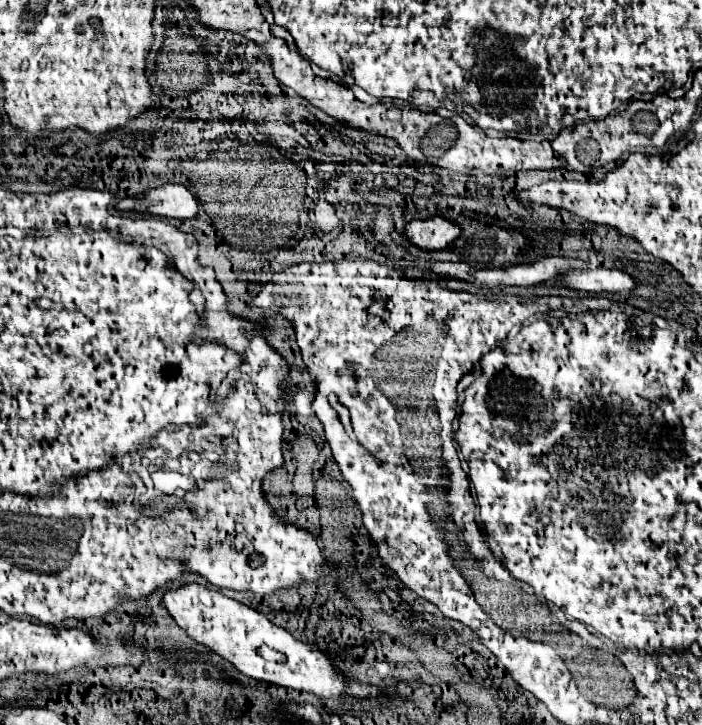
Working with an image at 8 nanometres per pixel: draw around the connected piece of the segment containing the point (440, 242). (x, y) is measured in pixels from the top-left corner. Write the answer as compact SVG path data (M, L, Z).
M433 215L427 219L415 219L405 227L405 235L423 249L443 249L453 243L463 229L441 215Z

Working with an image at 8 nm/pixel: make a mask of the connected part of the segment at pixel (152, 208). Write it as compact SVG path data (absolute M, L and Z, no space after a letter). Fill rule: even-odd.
M163 185L159 189L149 189L143 197L125 197L117 203L121 211L147 211L163 217L195 219L199 213L199 203L195 195L185 185Z

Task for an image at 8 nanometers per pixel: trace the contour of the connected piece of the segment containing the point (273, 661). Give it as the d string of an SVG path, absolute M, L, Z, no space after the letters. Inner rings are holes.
M185 585L175 591L167 591L165 607L177 621L177 625L197 643L209 647L223 659L227 659L237 671L251 679L261 679L267 683L293 687L301 691L311 691L321 699L337 699L339 695L351 697L381 697L383 693L369 685L347 683L341 675L335 673L327 655L317 651L311 645L297 641L289 631L277 627L259 611L237 603L215 589L203 585Z

